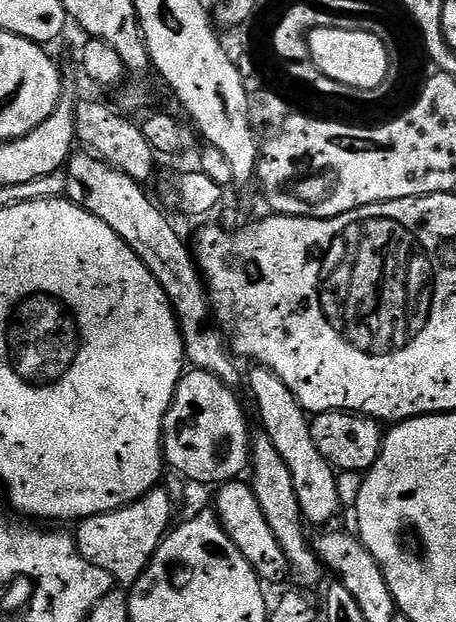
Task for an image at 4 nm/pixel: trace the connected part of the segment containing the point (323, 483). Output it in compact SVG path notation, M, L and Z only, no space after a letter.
M257 365L256 370L247 371L246 386L252 389L256 397L256 410L260 413L260 422L263 433L270 436L274 448L278 448L282 460L286 460L286 468L290 468L290 476L294 476L294 492L298 492L298 504L304 513L305 523L313 527L324 528L339 510L342 510L342 503L338 494L337 471L318 452L318 444L314 444L312 435L312 424L309 411L300 405L300 401L282 384L282 380L274 370L267 366Z

